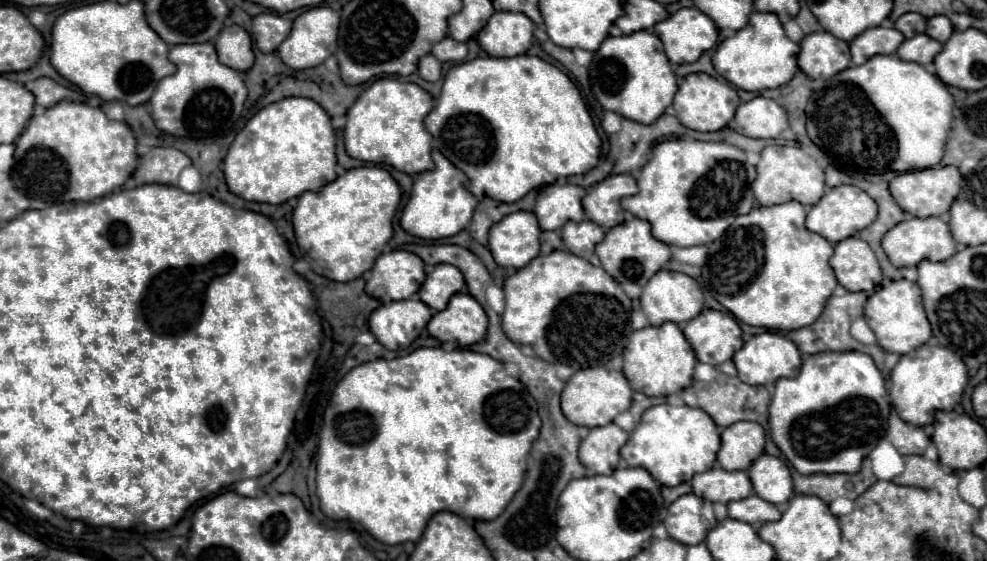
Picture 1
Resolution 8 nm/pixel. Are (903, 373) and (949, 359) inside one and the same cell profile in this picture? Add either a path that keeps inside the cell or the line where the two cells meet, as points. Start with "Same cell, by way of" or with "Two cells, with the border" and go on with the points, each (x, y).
Same cell, by way of (914, 367)

